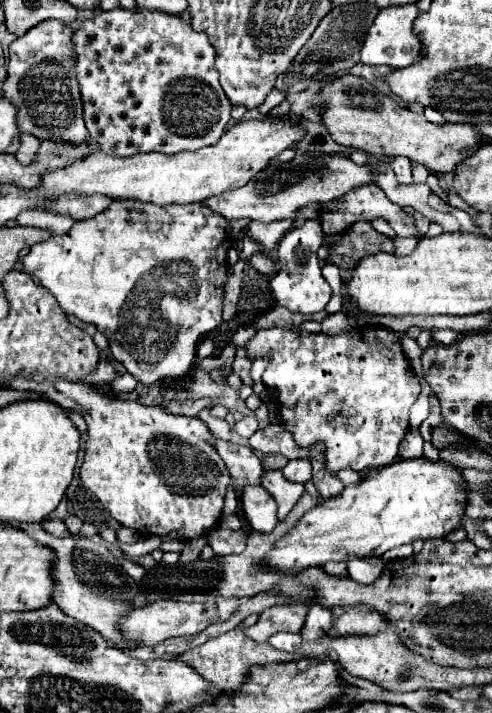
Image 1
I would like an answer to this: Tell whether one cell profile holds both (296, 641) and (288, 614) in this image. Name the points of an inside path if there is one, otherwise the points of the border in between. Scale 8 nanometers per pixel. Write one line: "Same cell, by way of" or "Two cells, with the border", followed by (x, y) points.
Two cells, with the border (268, 642), (272, 635), (275, 635), (279, 632), (294, 632), (300, 634)

